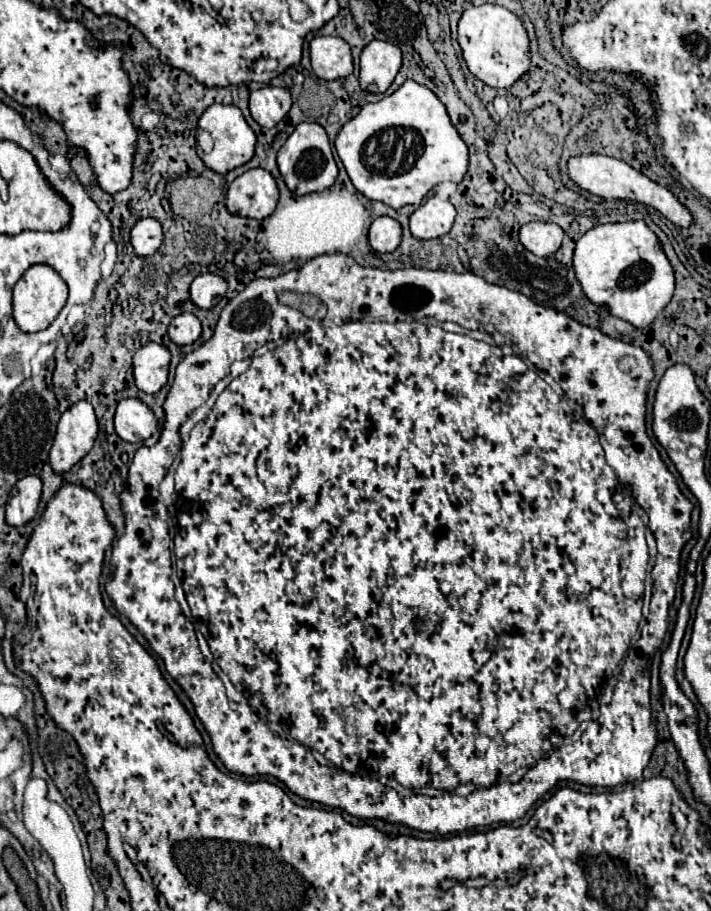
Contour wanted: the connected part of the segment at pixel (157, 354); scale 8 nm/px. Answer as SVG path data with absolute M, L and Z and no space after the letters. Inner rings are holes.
M149 342L133 354L133 374L139 390L155 394L167 382L171 352L157 342Z

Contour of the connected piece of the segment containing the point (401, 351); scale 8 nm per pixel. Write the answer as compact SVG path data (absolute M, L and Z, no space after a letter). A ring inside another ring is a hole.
M333 254L333 256L317 256L317 258L315 258L315 260L309 260L309 262L307 262L307 264L303 264L303 266L301 266L301 268L299 268L299 270L293 270L293 272L285 272L285 274L283 274L283 276L277 276L277 278L271 278L271 280L253 280L253 282L251 282L251 284L249 284L249 286L247 286L247 288L245 288L245 290L243 290L243 292L239 292L239 294L237 294L237 296L235 296L235 298L233 298L233 300L229 300L229 304L227 304L227 306L225 306L225 308L223 308L223 312L221 312L221 318L219 318L219 322L217 322L217 326L215 326L215 332L213 332L213 336L211 336L211 338L209 338L209 340L207 340L207 342L205 342L205 344L201 344L201 346L199 346L199 348L197 348L197 350L193 350L193 352L189 352L189 354L187 354L187 356L185 356L185 358L183 358L183 360L181 360L181 362L179 362L179 366L177 366L177 370L175 370L175 382L173 382L173 384L171 384L171 390L169 390L169 394L167 394L167 400L165 400L165 404L163 404L163 408L165 408L165 426L163 426L163 432L161 432L161 438L159 438L159 442L157 442L157 444L155 444L155 446L141 446L141 448L139 448L139 450L137 450L137 452L135 452L135 458L133 458L133 462L131 462L131 466L129 466L129 476L127 476L127 486L125 486L125 490L123 490L123 494L121 494L121 504L123 504L123 512L125 512L125 534L123 534L123 536L121 536L121 538L119 538L119 542L117 542L117 546L115 546L115 548L113 548L113 578L111 578L111 582L107 582L107 586L105 586L105 588L107 588L107 594L109 594L109 596L111 596L111 600L113 600L113 604L115 604L115 608L117 608L117 610L119 610L119 612L121 612L121 614L125 614L125 616L127 616L127 618L129 618L129 620L131 620L131 622L133 622L133 624L135 624L135 626L137 626L137 628L139 628L139 632L141 632L141 634L143 634L143 636L145 636L145 638L147 638L147 642L149 642L149 644L151 644L151 648L153 648L153 650L155 650L155 652L157 652L157 654L159 654L159 656L161 656L161 658L163 658L163 662L165 662L165 668L167 668L167 672L169 672L169 674L171 674L171 676L173 676L173 678L175 678L175 680L177 680L177 684L179 684L179 686L181 686L181 688L183 688L183 690L185 690L185 692L187 692L187 696L189 696L189 698L191 698L191 702L193 702L193 706L195 706L195 712L197 712L197 716L199 716L199 720L201 720L201 722L203 722L203 726L205 726L205 730L207 730L207 732L209 732L209 736L211 736L211 742L213 742L213 750L215 750L215 752L217 752L217 754L219 754L219 758L221 758L221 760L223 760L223 762L225 762L225 766L227 766L227 770L231 770L231 772L239 772L239 774L245 774L245 776L255 776L255 774L269 774L269 776L275 776L275 778L279 778L279 780L281 780L281 782L283 782L283 784L285 784L285 786L287 786L287 788L289 788L289 790L291 790L291 792L293 792L293 794L297 794L297 796L301 796L301 798L305 798L305 800L311 800L311 802L321 802L321 804L327 804L327 806L331 806L331 808L341 808L341 810L345 810L345 812L349 812L349 814L351 814L351 816L359 816L359 818L383 818L383 820L389 820L389 822L395 822L395 824L407 824L407 826L411 826L411 828L417 828L417 830L423 830L423 832L439 832L439 834L451 834L451 832L463 832L463 830L469 830L469 828L475 828L475 826L489 826L489 824L497 824L497 822L515 822L515 820L519 820L519 818L523 818L523 816L525 816L525 812L527 812L527 810L529 810L529 808L531 808L531 806L533 806L533 804L535 804L535 802L537 802L537 800L539 800L539 798L541 798L541 796L543 796L543 794L545 794L545 792L547 792L547 790L551 790L551 786L555 786L555 784L557 784L557 780L559 780L559 778L565 778L565 780L573 780L573 782L579 782L579 784L587 784L587 786L617 786L617 784L623 784L623 782L627 782L627 780L629 780L629 778L631 778L631 780L635 780L635 778L641 778L641 772L643 772L643 768L645 768L645 766L647 766L647 764L649 764L649 758L651 758L651 752L653 752L653 748L655 748L655 744L657 744L657 726L655 726L655 718L653 718L653 712L651 712L651 694L649 694L649 692L651 692L651 682L649 682L649 676L645 676L645 674L643 674L643 682L641 682L641 670L643 670L643 666L641 666L641 664L627 664L627 668L629 668L629 672L633 672L633 674L635 674L635 672L637 672L637 670L639 670L639 682L634 682L634 681L628 681L628 680L623 680L623 679L622 679L622 680L618 680L618 683L617 683L617 684L616 684L616 686L615 686L615 688L613 688L613 694L611 694L611 702L609 702L609 704L601 704L601 706L599 706L599 698L601 698L601 694L603 694L603 690L605 690L605 686L607 686L607 682L609 682L609 678L611 678L611 674L613 674L613 670L615 670L615 668L617 668L617 666L619 666L619 662L621 662L621 660L623 660L623 656L625 656L625 652L627 652L627 650L629 650L629 642L631 642L631 640L629 640L629 636L631 636L631 638L633 638L633 634L635 634L635 632L637 632L637 624L639 624L639 620L641 620L641 606L643 606L643 590L645 590L645 579L646 579L646 577L647 577L647 568L649 568L649 550L647 550L647 542L646 542L646 538L645 538L645 531L646 531L646 527L647 527L647 526L648 526L648 523L649 523L649 528L651 528L651 532L653 532L653 536L655 536L655 540L657 540L657 556L655 556L655 564L653 564L653 567L652 567L652 569L651 569L651 572L650 572L650 574L651 574L651 578L652 578L652 596L651 596L651 602L650 602L650 611L651 611L651 612L650 612L650 614L649 614L649 616L648 616L648 617L647 617L647 619L646 619L646 625L645 625L645 626L644 626L644 627L643 627L643 630L641 630L641 638L639 638L639 642L637 642L637 646L635 646L635 648L631 648L631 650L629 650L629 652L627 652L627 658L645 658L645 659L646 659L646 660L651 660L651 659L652 659L652 658L653 658L653 656L655 656L655 652L657 652L657 648L659 648L659 646L661 646L661 644L663 644L663 638L665 638L665 634L667 634L667 622L669 622L669 620L667 620L667 610L669 610L669 604L671 604L671 602L673 602L673 598L675 598L675 588L677 588L677 578L679 578L679 568L681 568L681 564L679 564L679 554L681 554L681 548L683 548L683 546L685 546L685 542L689 542L689 540L691 540L691 512L693 512L693 504L691 504L691 502L689 502L689 500L687 500L687 498L685 498L685 496L683 496L683 494L681 494L681 490L679 490L679 486L677 486L677 480L675 480L675 476L673 476L673 474L671 474L671 472L669 472L669 468L667 468L667 464L665 464L665 462L663 462L663 460L661 460L661 456L659 456L659 452L657 452L657 448L655 448L655 446L653 446L653 442L651 442L651 438L649 438L649 436L647 436L647 430L645 430L645 414L647 414L647 408L645 408L645 398L647 398L647 390L645 390L645 388L649 388L649 382L651 382L651 380L653 380L653 376L655 376L655 372L653 372L653 362L651 362L651 356L649 356L649 354L647 354L647 352L645 352L645 350L643 350L643 348L639 348L639 346L635 346L635 344L627 344L627 342L623 342L623 340L615 340L615 338L609 338L609 336L607 336L607 334L603 334L603 332L601 332L601 330L599 330L599 328L591 328L591 326L585 326L585 324L579 324L579 322L577 322L577 320L573 320L573 318L571 318L571 316L567 316L567 314L565 314L565 312L559 312L559 310L555 310L555 308L547 308L547 306L539 306L539 304L535 304L535 302L533 302L533 300L531 300L531 298L527 298L527 296L523 296L523 294L521 294L521 292L515 292L515 290L509 290L509 288L503 288L503 286L497 286L497 284L489 284L489 282L487 282L487 280L483 280L483 278L481 278L481 276L477 276L477 274L473 274L473 272L463 272L463 274L457 274L457 272L445 272L445 270L423 270L423 268L405 268L405 270L379 270L379 268L371 268L371 266L359 266L359 264L357 264L357 262L355 262L355 260L353 260L353 258L349 258L349 256L345 256L345 254ZM285 290L295 290L295 292L307 292L307 294L313 294L313 296L317 296L317 298L321 298L321 302L323 302L323 304L325 304L325 306L327 306L327 314L325 314L325 318L323 318L323 320L321 320L321 322L315 322L315 320L305 320L305 316L303 316L303 314L301 314L301 312L299 312L299 310L295 310L295 308L289 308L289 306L281 306L281 304L279 304L279 302L277 302L277 300L275 300L275 294L281 294L281 292L285 292ZM385 314L393 314L393 316L401 316L401 314L405 314L405 318L407 318L407 320L411 320L411 322L367 322L367 320L375 320L375 318L381 318L381 316L385 316ZM441 322L455 322L455 324L459 324L459 326L461 326L461 328L465 328L465 330L479 330L479 332L487 332L487 334L491 334L491 336L493 336L493 338L495 338L495 344L499 344L499 346L503 346L503 344L509 344L509 346L511 346L511 348L513 348L513 354L503 354L503 350L501 350L501 348L499 348L499 346L491 346L491 344L485 344L485 342L479 342L479 340L475 340L475 338L471 338L471 336L467 336L467 334L455 334L455 332L447 332L447 330L443 330L443 328L441 328L441 326L435 326L435 324L441 324ZM521 357L525 357L525 358L526 358L526 359L528 359L528 360L529 360L529 361L530 361L530 362L531 362L531 363L532 363L532 364L533 364L533 365L534 365L534 366L535 366L535 367L536 367L536 369L537 369L537 370L541 370L541 371L543 371L543 372L545 372L545 373L546 373L546 374L549 374L549 375L550 375L550 376L551 376L551 377L552 377L552 378L553 378L553 379L554 379L554 380L555 380L555 381L556 381L556 382L557 382L557 383L559 383L559 385L560 385L560 386L561 386L561 388L562 388L562 389L563 389L563 391L564 391L564 393L565 393L565 395L566 395L566 397L567 397L567 398L568 398L568 399L570 399L570 400L572 400L572 401L575 401L575 402L576 402L576 403L578 403L578 404L579 404L579 405L580 405L580 406L582 406L582 408L583 408L583 410L585 410L585 418L587 418L587 420L589 420L589 422L591 422L591 424L593 424L593 426L595 426L595 430L597 430L597 432L599 432L599 436L595 436L595 438L591 438L591 436L589 436L589 440L587 440L587 434L586 434L586 430L587 430L587 429L588 429L588 428L590 428L590 429L591 429L591 431L593 431L593 427L592 427L592 426L591 426L591 424L590 424L590 423L589 423L589 422L588 422L588 421L580 421L580 420L583 420L583 418L579 418L579 420L577 420L577 410L575 410L575 406L571 406L571 404L569 404L569 400L567 400L567 398L561 398L561 396L559 396L559 394L557 394L557 392L555 392L555 390L553 390L553 388L551 388L551 386L547 386L547 382L545 382L545 380L543 380L543 378L541 378L541 376L539 376L539 374L537 374L537 372L535 372L535 370L529 370L529 368L527 368L527 364L525 364L525 362L523 362L523 358L521 358ZM239 358L251 358L251 364L249 364L249 368L247 368L247 370L245 370L245 372L243 372L243 374L241 374L241 376L239 376L239 378L235 378L235 380L233 380L233 382L231 382L231 384L229 384L229 386L227 386L227 388L225 388L225 390L223 390L223 392L221 392L221 394L219 394L219 398L217 398L217 402L215 402L215 406L213 406L213 408L211 408L211 412L209 412L209 416L207 416L207 420L203 420L203 422L199 422L199 424L197 424L197 426L195 426L195 428L193 428L193 432L191 432L191 438L189 438L189 440L187 440L187 442L185 442L185 444L183 444L183 448L181 448L181 436L179 436L179 428L181 428L181 424L183 424L183 422L185 422L185 420L187 420L187 418L189 418L189 414L191 414L191 410L195 410L195 408L199 408L199 406L201 406L201 404L203 404L203 402L205 402L205 400L207 400L207 392L211 392L211 390L213 390L213 386L215 386L215 384L217 384L217 382L219 382L219 380L221 380L221 378L225 378L225 376L227 376L227 374L229 374L229 366L231 366L231 362L233 362L233 360L239 360ZM179 450L181 450L181 464L179 464L179 468L177 468L177 474L175 474L175 494L173 494L173 502L175 502L175 550L173 550L173 552L175 552L175 558L177 558L177 568L179 568L179 572L181 572L181 574L183 574L183 590L185 590L185 596L187 596L187 602L189 602L189 608L191 608L191 614L193 614L193 622L195 622L195 626L197 626L197 630L199 630L199 632L201 632L201 634L203 634L203 636L205 636L205 640L207 640L207 644L209 644L209 648L211 648L211 652L213 652L213 658L215 658L215 662L217 662L217 664L219 664L219 666L221 666L221 670L223 670L223 672L225 672L225 674L227 674L227 676L229 676L229 680L231 680L231 684L233 684L233 686L235 686L235 688L237 688L237 692L241 692L241 694L243 694L243 696L245 696L245 698L247 698L247 700L249 700L249 704L251 704L251 706L253 706L253 708L255 708L255 710L257 710L257 712L259 712L259 714L261 714L261 712L263 712L263 704L259 704L259 684L263 684L263 680L267 680L267 676L271 676L271 680L267 680L267 682L275 682L275 680L277 680L277 682L279 682L279 690L285 690L285 704L283 704L283 694L279 694L279 724L281 724L281 726L283 726L283 728L285 728L285 730L287 730L287 732L289 732L289 734L291 734L291 736L293 736L293 738L295 738L295 740L287 740L287 738L281 738L281 736L279 736L279 734L275 734L275 732L271 732L271 730L269 730L269 726L267 726L267 724L265 724L265 722L263 722L263 720L261 720L261 718L259 718L259 716L257 716L257 714L255 714L255 712L253 712L253 710L245 710L245 708L243 708L243 706L241 706L241 704L237 704L237 702L233 702L233 700L231 700L231 698L229 698L229 696L227 696L227 694L225 694L225 686L223 686L223 682L221 682L221 678L219 678L219 676L217 676L217 672L215 672L215 670L213 670L213 666L211 666L211 662L209 662L209 660L207 660L207 658L205 658L205 656L203 656L203 654L201 654L201 650L199 650L199 646L197 646L197 636L195 636L195 628L193 628L193 624L191 624L191 620L187 620L187 618L185 618L185 614L183 614L183 610L181 610L181 606L179 606L179 602L177 602L177 600L175 600L175 592L173 592L173 582L171 582L171 552L169 552L169 546L171 546L171 540L169 540L169 532L167 532L167 508L165 508L165 504L163 504L163 498L161 498L161 494L159 494L159 484L161 484L161 480L163 480L163 478L165 478L165 474L167 474L167 470L169 470L169 466L171 466L171 464L173 464L173 460L175 460L175 456L177 456L177 454L179 454ZM623 485L625 485L625 486L629 486L629 488L631 488L631 493L632 493L632 492L633 492L633 496L635 496L635 500L637 500L637 504L639 504L639 506L641 506L641 508L643 508L643 510L645 510L645 512L647 512L647 514L646 514L646 513L645 513L645 512L640 512L640 513L639 513L639 516L640 516L640 518L639 518L639 516L637 516L637 512L635 512L635 506L633 506L633 498L631 498L631 494L629 494L629 490L627 490L627 488L625 488L625 486L623 486ZM583 720L589 720L589 722L587 722L587 726L583 726L583 728L581 728L581 726L579 726L579 724L581 724L581 722L583 722ZM313 752L321 752L321 756L325 756L325 758L327 758L327 760L329 760L329 758L333 758L333 762L327 762L327 764L323 764L323 762L321 762L321 760L319 760L319 758L317 758L317 756L315 756L315 754L313 754ZM377 774L381 774L381 776L389 776L389 778L391 778L391 786L389 786L389 784L385 784L385 782L383 782L383 778L379 778L379 776L377 776ZM467 782L471 782L471 784L475 784L475 786L477 786L477 788L475 788L475 790L473 790L473 792L469 792L469 794L465 794L465 796L461 796L461 794L455 794L455 786L457 786L457 784L467 784Z

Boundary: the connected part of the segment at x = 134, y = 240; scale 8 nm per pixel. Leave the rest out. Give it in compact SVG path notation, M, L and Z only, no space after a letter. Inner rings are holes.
M141 218L131 228L131 244L137 256L149 256L161 246L163 234L157 218Z

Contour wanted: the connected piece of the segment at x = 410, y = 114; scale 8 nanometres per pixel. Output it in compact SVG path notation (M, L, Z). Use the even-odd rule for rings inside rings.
M405 80L405 84L391 96L365 104L361 112L341 128L337 136L337 154L353 186L369 200L383 202L391 208L401 208L405 204L419 206L429 190L447 180L459 184L469 168L467 144L451 124L443 102L427 86L421 86L415 80Z

